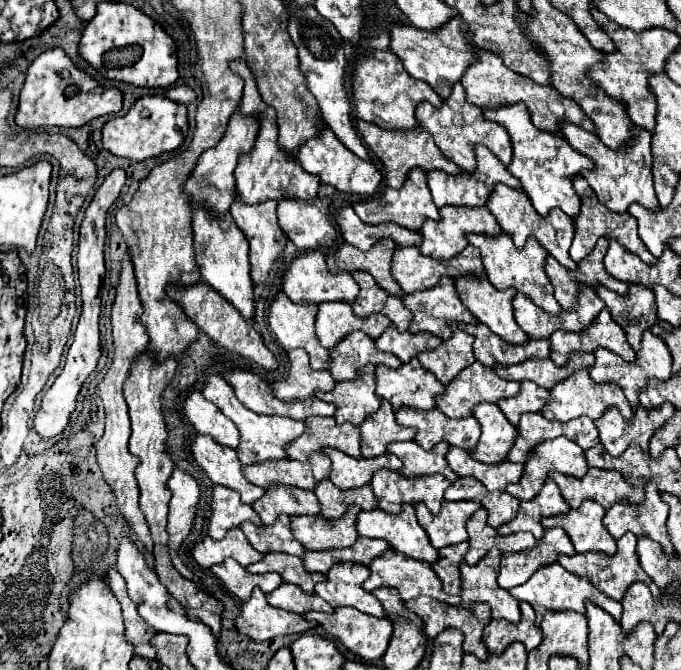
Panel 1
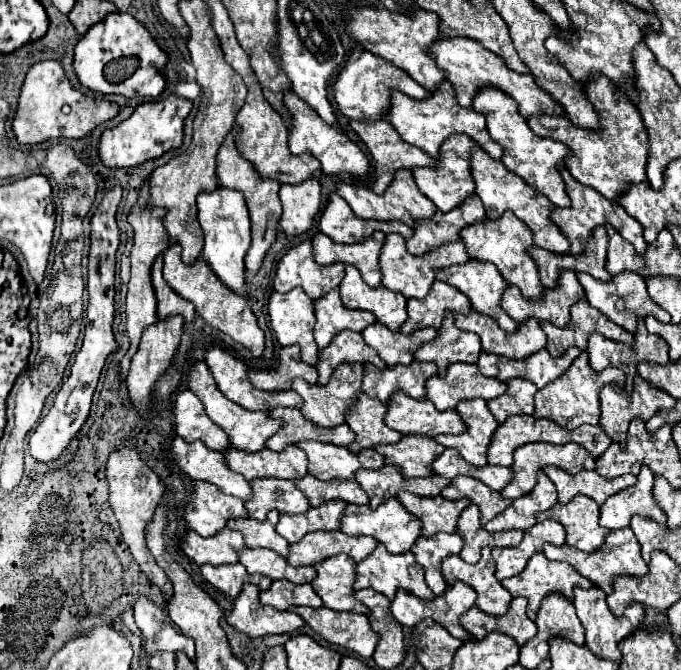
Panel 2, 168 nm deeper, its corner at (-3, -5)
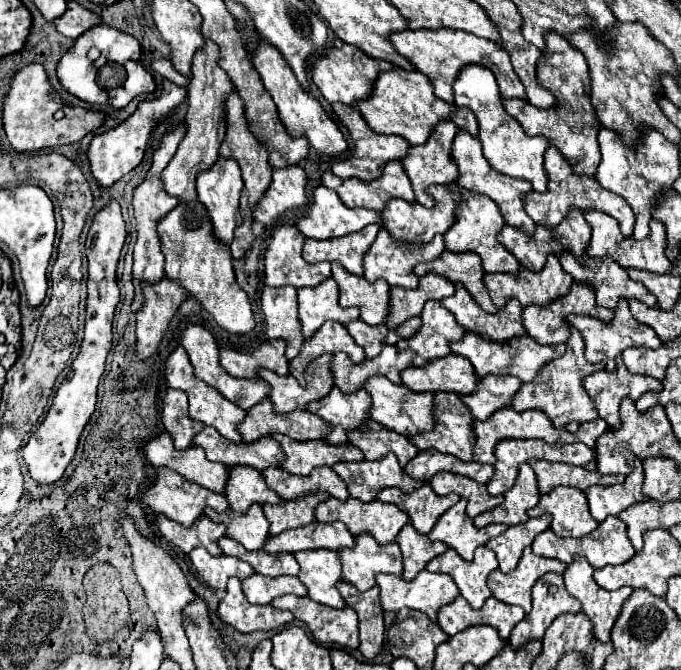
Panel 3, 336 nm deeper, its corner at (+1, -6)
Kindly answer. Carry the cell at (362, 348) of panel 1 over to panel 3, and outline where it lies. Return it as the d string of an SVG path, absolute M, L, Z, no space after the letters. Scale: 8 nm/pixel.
M324 323L314 337L306 339L304 345L302 345L302 351L298 353L298 359L292 359L290 361L290 373L306 385L306 379L304 379L304 373L308 369L308 365L324 355L324 353L330 353L334 355L336 351L344 351L348 353L348 357L354 361L354 363L362 363L366 361L366 355L364 355L364 349L360 345L356 345L356 341L350 337L348 329L342 325L342 323Z

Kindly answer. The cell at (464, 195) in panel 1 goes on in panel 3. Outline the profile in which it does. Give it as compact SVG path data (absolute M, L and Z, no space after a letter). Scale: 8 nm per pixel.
M442 121L438 123L438 129L432 131L430 139L424 143L424 145L418 145L418 147L410 147L410 155L406 155L406 159L402 159L402 165L404 165L404 171L406 175L410 177L410 183L412 183L412 189L414 189L414 195L416 195L416 201L424 207L434 207L434 199L432 195L428 195L428 187L430 185L436 185L436 183L456 183L458 181L458 165L454 165L454 159L450 155L452 151L452 141L458 133L458 127L450 121Z

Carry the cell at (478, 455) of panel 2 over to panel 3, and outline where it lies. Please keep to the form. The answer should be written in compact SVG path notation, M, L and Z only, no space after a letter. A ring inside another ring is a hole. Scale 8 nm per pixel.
M456 393L434 395L436 427L430 433L414 435L410 441L420 449L436 449L458 457L460 461L474 459L474 417L468 405ZM460 411L460 413L456 413Z

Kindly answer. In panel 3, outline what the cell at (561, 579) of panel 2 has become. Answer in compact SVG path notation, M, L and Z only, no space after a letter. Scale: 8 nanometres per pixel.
M526 547L518 567L510 575L504 575L500 569L494 571L494 575L490 575L490 589L494 591L496 599L512 603L512 605L520 605L524 607L526 613L530 613L532 609L530 591L534 583L546 573L562 575L564 571L566 571L566 563L538 557L532 553L530 547Z

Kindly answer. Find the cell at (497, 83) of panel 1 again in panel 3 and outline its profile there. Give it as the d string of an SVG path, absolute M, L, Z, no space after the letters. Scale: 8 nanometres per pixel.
M408 29L408 31L394 33L392 43L394 43L396 51L400 51L400 55L404 55L420 73L428 75L428 79L434 83L434 95L438 95L446 103L454 103L452 85L466 65L488 67L496 75L502 99L526 101L524 85L518 79L518 75L512 71L510 55L506 51L502 51L502 47L496 45L494 41L488 41L488 39L482 39L482 37L464 33L464 31L450 31L450 29L442 29L442 31L422 31L422 29L412 31L412 29Z

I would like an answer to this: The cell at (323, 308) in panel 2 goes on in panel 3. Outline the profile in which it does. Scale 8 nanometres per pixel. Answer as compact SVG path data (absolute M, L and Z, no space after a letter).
M332 277L316 287L298 289L298 315L306 339L310 339L326 321L348 325L360 319L358 309L342 309L338 305L338 285Z

